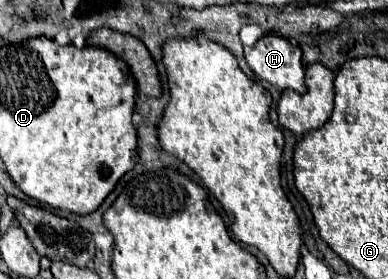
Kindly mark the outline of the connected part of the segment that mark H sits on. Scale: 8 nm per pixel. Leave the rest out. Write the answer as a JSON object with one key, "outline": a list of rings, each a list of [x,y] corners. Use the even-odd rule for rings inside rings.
{"outline":[[[264,34],[254,46],[244,48],[244,56],[258,78],[282,90],[290,88],[306,92],[302,52],[286,38],[278,34]]]}

